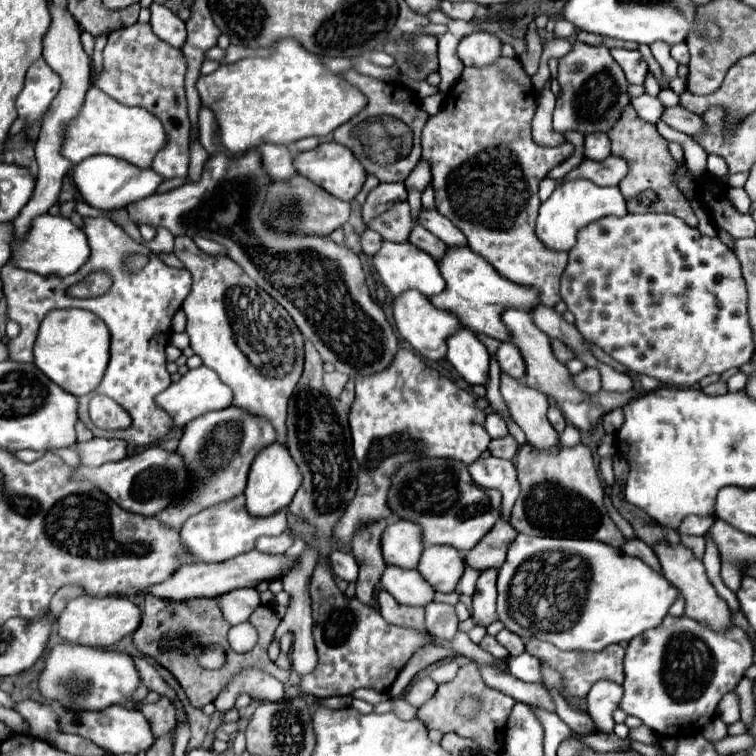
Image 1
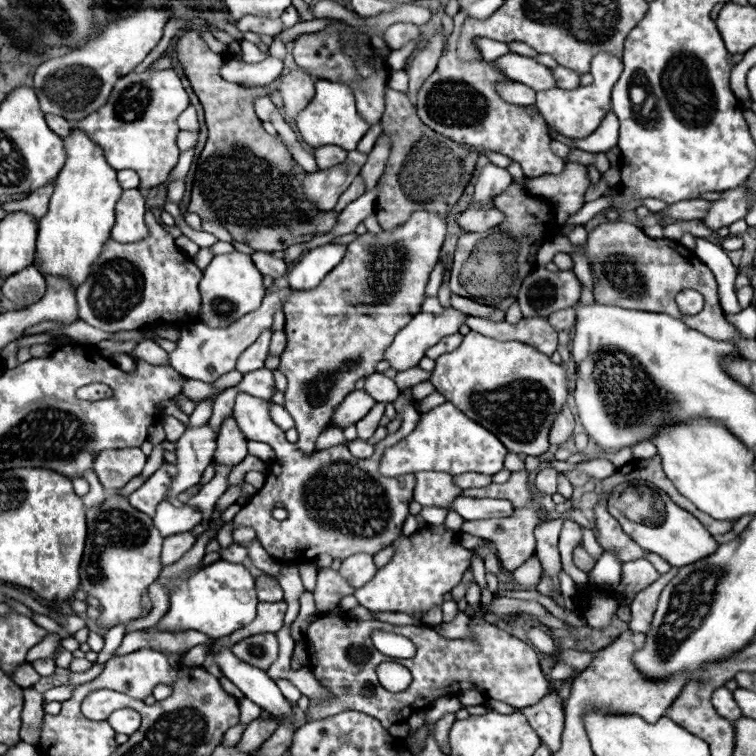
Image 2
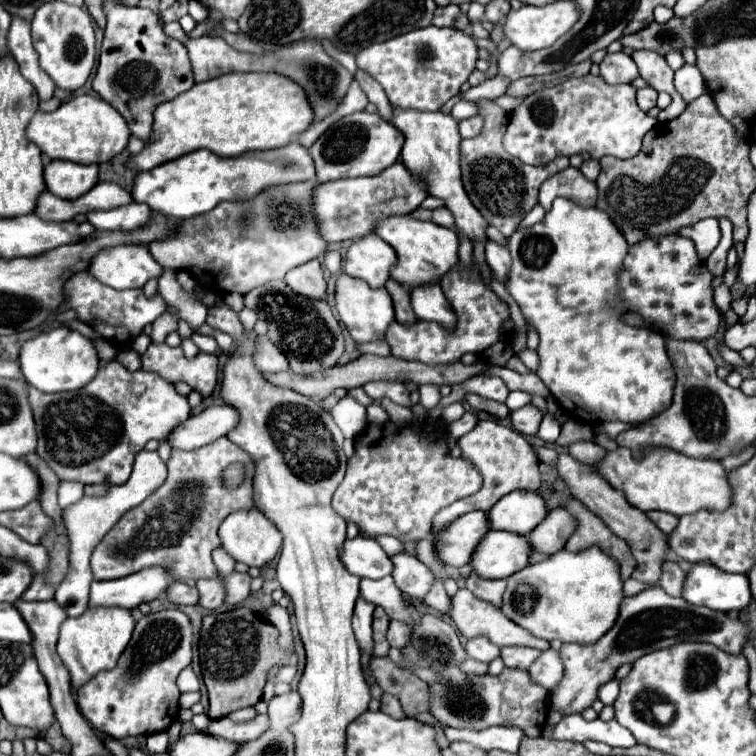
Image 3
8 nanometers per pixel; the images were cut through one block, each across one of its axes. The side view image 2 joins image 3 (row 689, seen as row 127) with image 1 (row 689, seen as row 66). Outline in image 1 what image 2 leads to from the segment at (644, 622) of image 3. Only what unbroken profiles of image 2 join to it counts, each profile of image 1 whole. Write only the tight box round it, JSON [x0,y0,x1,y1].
[588,680,622,732]

